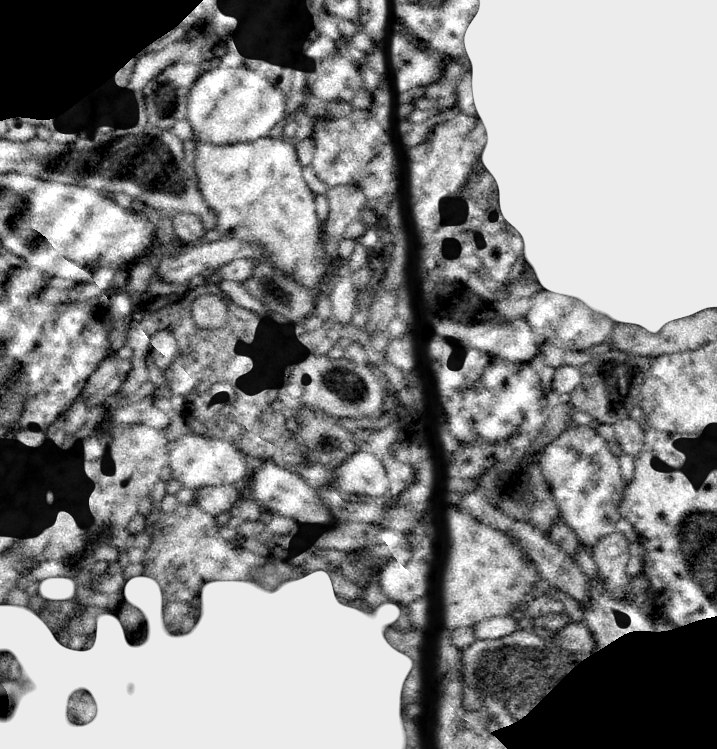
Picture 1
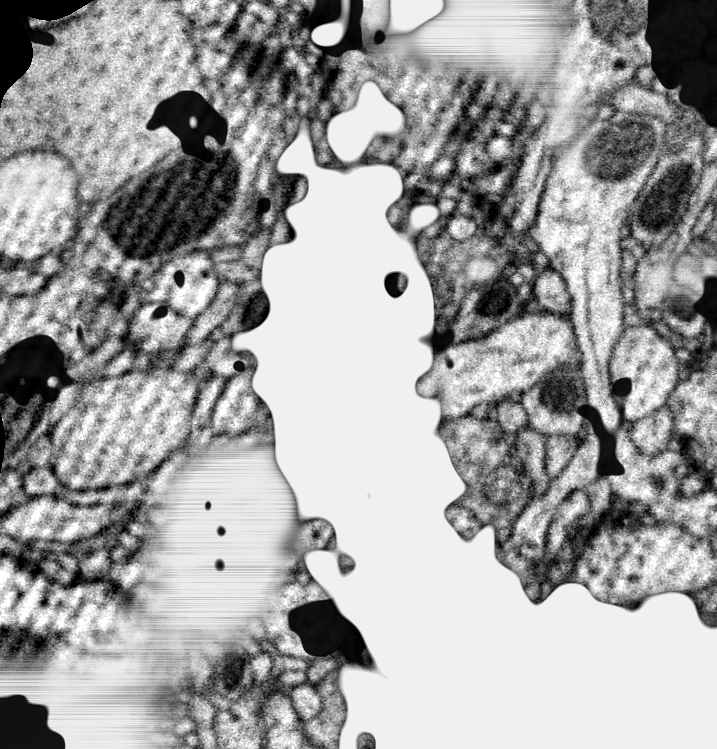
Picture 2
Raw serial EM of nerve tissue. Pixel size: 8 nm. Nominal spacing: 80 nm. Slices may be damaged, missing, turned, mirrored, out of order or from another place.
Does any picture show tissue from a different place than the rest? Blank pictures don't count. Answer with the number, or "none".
none

